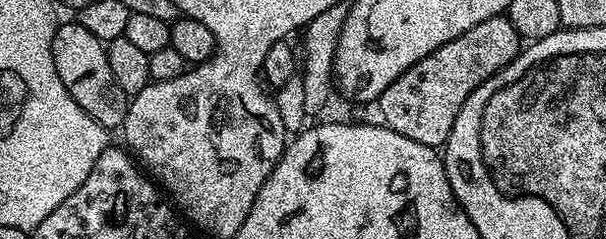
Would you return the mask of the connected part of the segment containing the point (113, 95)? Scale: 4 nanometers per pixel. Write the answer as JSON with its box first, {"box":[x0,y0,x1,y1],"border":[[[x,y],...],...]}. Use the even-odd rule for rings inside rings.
{"box":[54,22,130,130],"border":[[[79,22],[72,24],[61,23],[54,34],[54,70],[58,70],[58,78],[62,78],[62,86],[98,122],[102,127],[109,130],[119,129],[123,125],[128,113],[128,102],[130,97],[124,93],[122,86],[114,82],[114,73],[110,70],[110,58],[105,41],[94,38],[86,26]]]}

